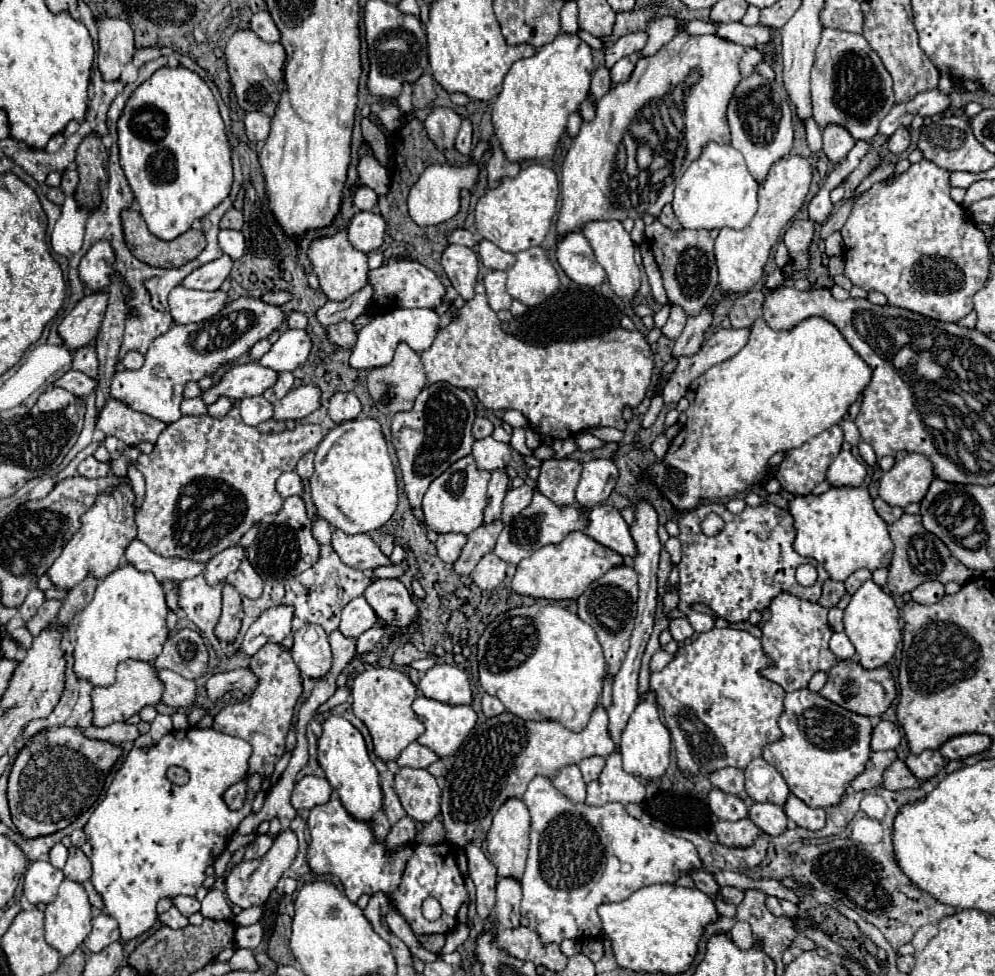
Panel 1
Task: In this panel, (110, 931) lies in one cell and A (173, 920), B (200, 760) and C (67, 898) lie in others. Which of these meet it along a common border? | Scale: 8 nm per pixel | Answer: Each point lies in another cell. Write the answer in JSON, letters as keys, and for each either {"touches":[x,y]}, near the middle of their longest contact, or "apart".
{"A":"apart","B":{"touches":[116,921]},"C":{"touches":[89,933]}}

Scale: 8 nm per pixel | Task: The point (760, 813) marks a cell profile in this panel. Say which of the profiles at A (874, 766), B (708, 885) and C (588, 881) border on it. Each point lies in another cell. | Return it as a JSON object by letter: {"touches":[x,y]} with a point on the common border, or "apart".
{"A":"apart","B":"apart","C":"apart"}

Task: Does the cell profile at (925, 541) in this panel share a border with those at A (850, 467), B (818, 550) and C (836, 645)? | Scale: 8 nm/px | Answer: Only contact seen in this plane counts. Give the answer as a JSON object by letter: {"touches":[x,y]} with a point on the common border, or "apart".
{"A":"apart","B":{"touches":[893,545]},"C":"apart"}

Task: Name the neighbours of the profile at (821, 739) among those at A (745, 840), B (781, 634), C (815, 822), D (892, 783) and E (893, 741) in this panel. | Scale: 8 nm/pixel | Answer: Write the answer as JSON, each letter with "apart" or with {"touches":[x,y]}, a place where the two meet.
{"A":"apart","B":{"touches":[796,689]},"C":{"touches":[806,803]},"D":"apart","E":{"touches":[871,739]}}

